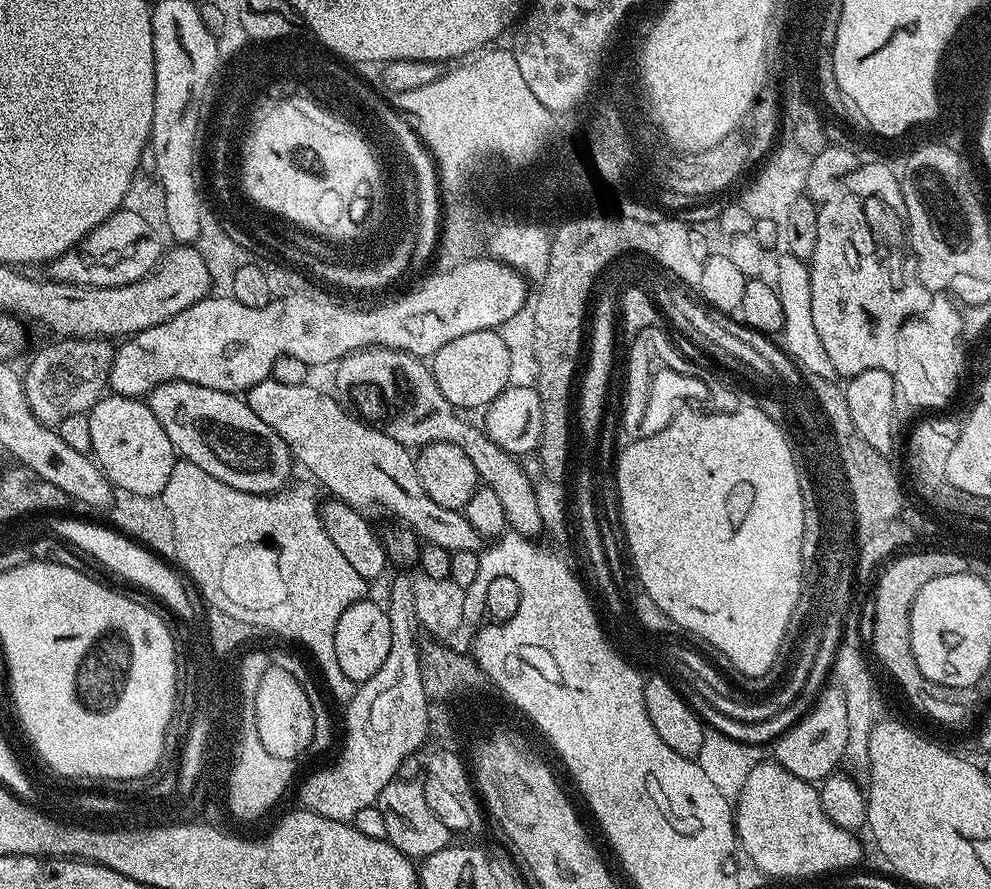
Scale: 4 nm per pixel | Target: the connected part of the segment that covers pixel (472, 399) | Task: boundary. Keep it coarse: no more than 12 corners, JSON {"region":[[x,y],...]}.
{"region":[[496,330],[446,342],[432,377],[453,408],[483,409],[509,387]]}

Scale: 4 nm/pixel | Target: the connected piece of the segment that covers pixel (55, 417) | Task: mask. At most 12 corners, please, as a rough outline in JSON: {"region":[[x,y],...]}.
{"region":[[61,337],[22,379],[34,416],[56,428],[103,397],[116,348]]}

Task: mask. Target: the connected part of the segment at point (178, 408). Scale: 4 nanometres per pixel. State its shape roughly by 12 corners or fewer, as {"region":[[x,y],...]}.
{"region":[[185,380],[146,403],[177,453],[263,496],[292,451],[247,399]]}

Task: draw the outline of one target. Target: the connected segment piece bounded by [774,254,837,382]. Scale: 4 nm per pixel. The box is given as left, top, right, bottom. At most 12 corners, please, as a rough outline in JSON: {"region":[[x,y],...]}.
{"region":[[777,259],[785,351],[805,371],[837,375],[811,313],[809,265]]}

